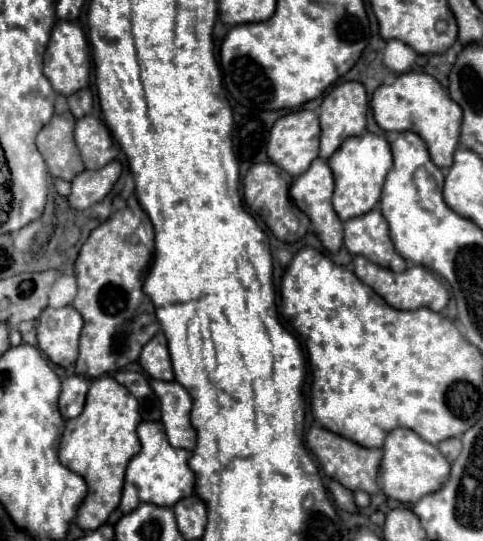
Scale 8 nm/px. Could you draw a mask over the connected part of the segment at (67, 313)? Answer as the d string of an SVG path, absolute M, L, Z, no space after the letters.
M47 307L39 317L37 341L39 349L61 367L69 367L77 361L79 335L83 329L83 317L75 307Z

